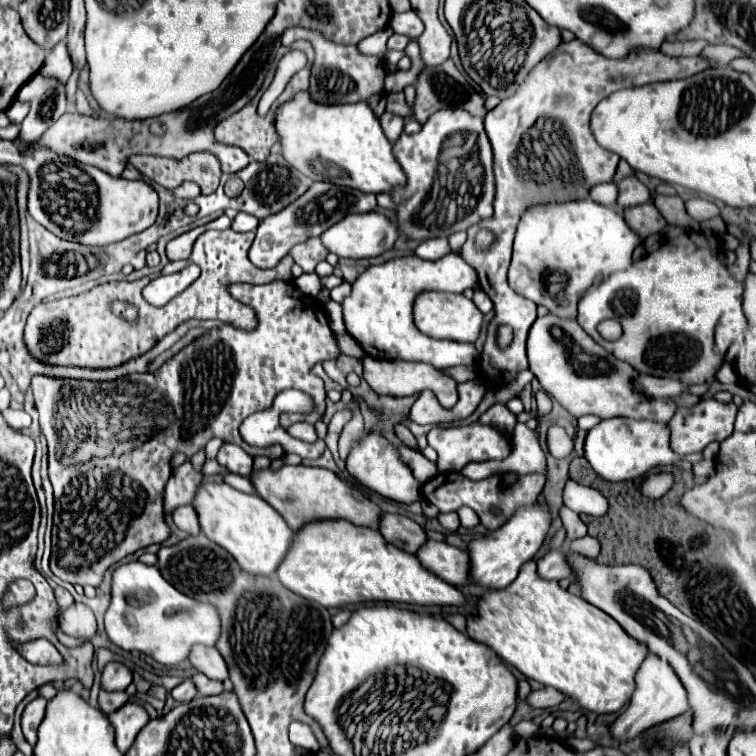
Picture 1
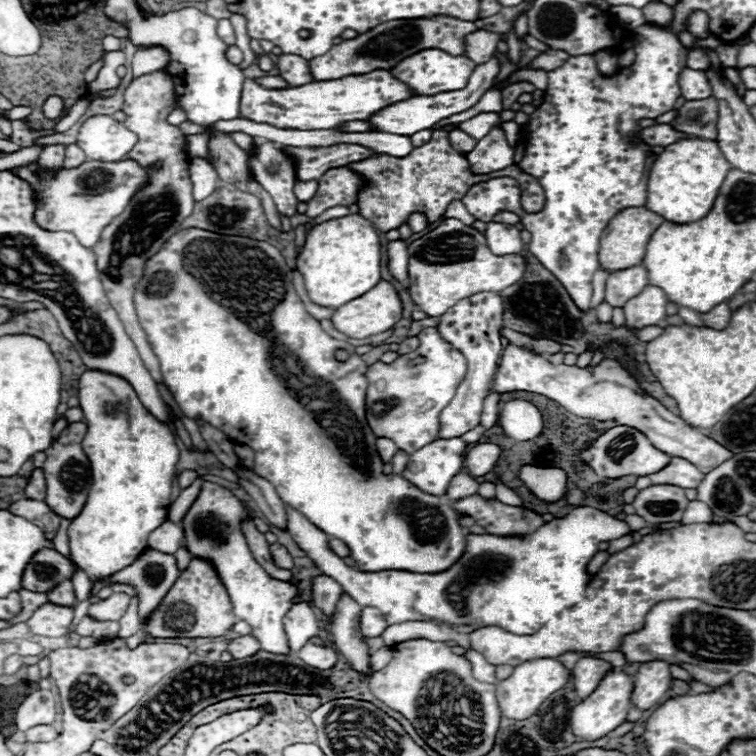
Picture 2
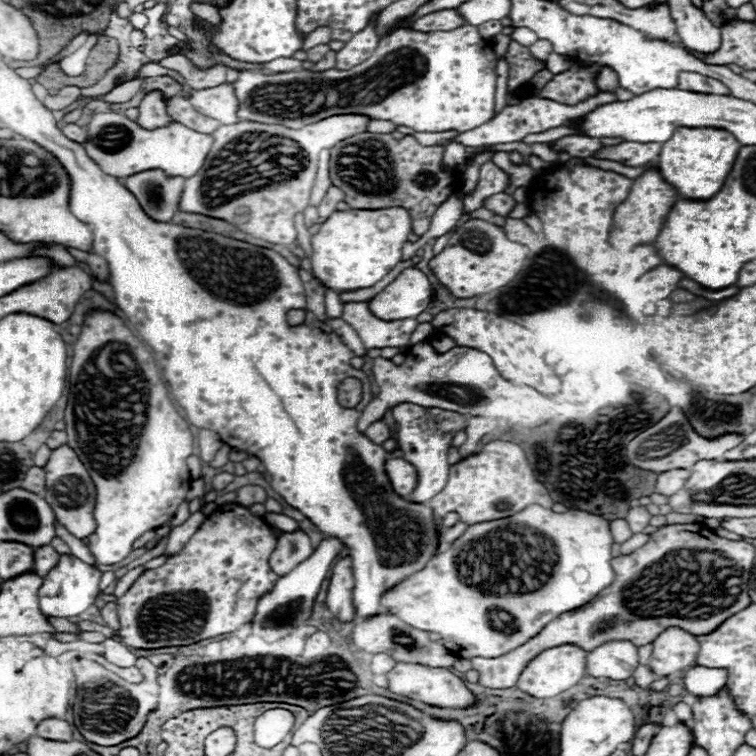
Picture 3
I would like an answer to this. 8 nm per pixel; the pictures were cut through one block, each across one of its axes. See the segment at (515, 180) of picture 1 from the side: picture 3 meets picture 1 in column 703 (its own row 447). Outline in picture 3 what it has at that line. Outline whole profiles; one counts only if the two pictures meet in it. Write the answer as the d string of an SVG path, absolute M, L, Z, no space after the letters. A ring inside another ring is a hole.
M64 444L60 448L56 448L48 460L48 464L44 466L46 470L46 502L50 504L50 508L56 514L56 520L76 538L88 538L94 528L94 504L96 504L96 486L86 470L86 466L78 460L76 452Z

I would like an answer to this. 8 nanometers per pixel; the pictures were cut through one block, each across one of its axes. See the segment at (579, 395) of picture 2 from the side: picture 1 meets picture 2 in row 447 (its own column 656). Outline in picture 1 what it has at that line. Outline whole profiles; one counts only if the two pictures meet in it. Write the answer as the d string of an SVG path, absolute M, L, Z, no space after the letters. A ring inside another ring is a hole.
M648 654L640 666L640 674L636 674L636 690L632 694L632 702L630 702L628 710L614 722L612 734L618 740L632 738L632 734L640 734L640 730L646 730L648 726L654 726L656 722L674 718L674 716L682 714L686 708L688 708L688 694L680 682L680 678L672 670L672 666L666 660L662 660L660 656Z

